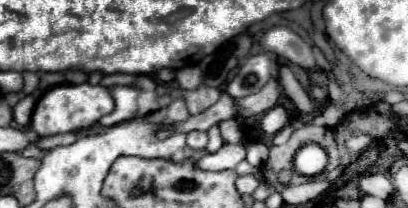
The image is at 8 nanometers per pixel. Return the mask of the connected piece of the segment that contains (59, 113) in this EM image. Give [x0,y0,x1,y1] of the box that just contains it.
[31,84,115,138]

